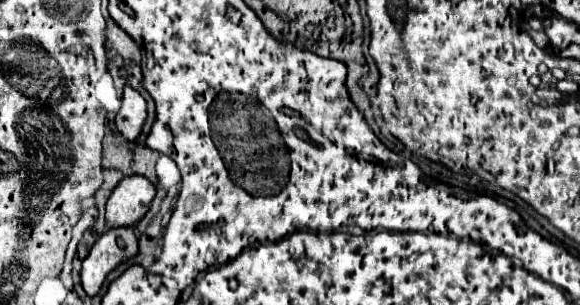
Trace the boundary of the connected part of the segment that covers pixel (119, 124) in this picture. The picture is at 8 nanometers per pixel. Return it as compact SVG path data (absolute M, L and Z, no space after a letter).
M130 85L124 87L124 97L122 97L122 107L116 113L116 129L130 141L134 141L144 125L146 119L146 101L142 99L142 95L132 89Z

